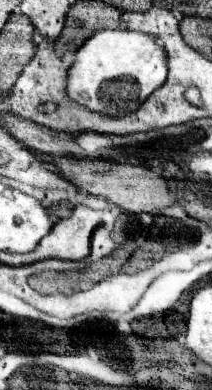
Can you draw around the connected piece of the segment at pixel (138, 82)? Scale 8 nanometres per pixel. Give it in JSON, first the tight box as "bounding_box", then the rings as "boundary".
{"bounding_box":[68,28,166,116],"boundary":[[[126,28],[100,30],[76,52],[76,60],[68,74],[68,96],[94,112],[124,116],[134,112],[166,82],[166,72],[166,52],[152,34]]]}

